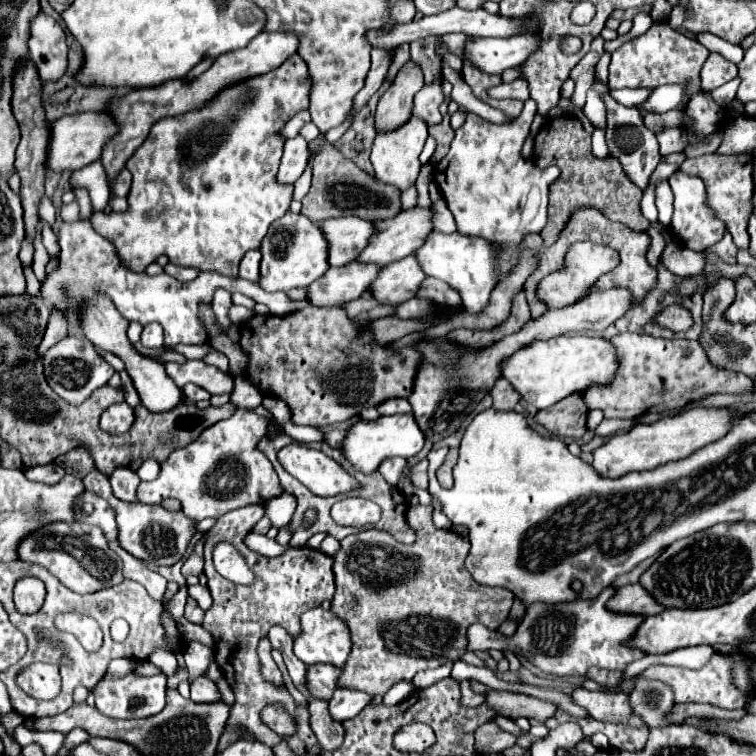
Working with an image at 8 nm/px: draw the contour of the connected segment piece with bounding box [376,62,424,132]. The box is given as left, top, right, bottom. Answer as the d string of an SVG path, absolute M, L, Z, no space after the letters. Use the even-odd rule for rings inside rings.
M406 62L392 86L384 92L376 108L376 132L378 130L398 130L402 122L410 120L412 98L424 86L422 70L414 62Z

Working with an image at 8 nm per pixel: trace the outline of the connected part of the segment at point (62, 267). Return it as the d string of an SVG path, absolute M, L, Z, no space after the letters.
M72 222L60 224L58 232L58 244L60 244L60 256L58 256L58 266L46 278L42 280L40 294L48 302L52 310L60 310L66 314L72 330L80 330L78 326L78 314L74 310L66 310L66 298L74 300L88 300L94 290L102 290L106 294L116 310L130 322L140 322L142 326L150 322L158 322L164 328L164 344L196 344L202 346L202 342L208 340L206 330L198 322L198 302L206 296L206 302L212 300L212 294L216 288L226 288L230 293L243 293L252 298L256 303L265 304L272 315L283 316L290 311L302 310L308 306L306 300L302 302L290 302L285 292L278 291L268 293L262 290L257 283L251 283L242 278L226 278L224 274L214 274L214 272L202 272L196 280L192 282L178 282L176 278L168 274L158 274L158 276L148 276L146 272L130 272L126 270L116 256L114 246L102 238L90 222Z

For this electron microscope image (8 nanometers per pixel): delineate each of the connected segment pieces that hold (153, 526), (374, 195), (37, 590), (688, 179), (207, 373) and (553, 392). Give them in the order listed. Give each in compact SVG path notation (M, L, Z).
M110 500L110 506L116 510L116 524L118 524L118 542L120 546L130 552L134 558L154 564L154 566L172 566L176 564L192 536L196 534L196 522L186 518L184 512L170 512L162 504L140 504L140 502L122 502Z
M318 136L316 140L310 142L310 152L316 152L312 160L312 186L302 200L300 212L306 214L306 218L310 218L314 224L338 216L358 216L366 220L378 220L390 218L400 212L398 200L400 192L364 174L356 164L346 160L332 144L328 144L324 136Z
M34 576L20 578L14 586L14 604L22 614L34 614L44 604L44 596L44 582Z
M680 170L674 172L668 180L670 180L672 192L674 192L674 216L672 216L672 224L670 224L672 232L676 232L690 250L704 250L704 248L716 244L722 238L726 226L724 226L724 222L714 218L710 208L704 206L704 200L706 200L704 182L698 176L688 176Z
M188 360L186 364L168 362L166 372L178 386L194 382L210 394L232 394L234 390L234 378L230 374L218 370L216 366L208 366L202 360Z
M558 336L532 342L530 346L516 350L510 358L502 360L500 372L502 378L506 378L528 404L540 410L574 392L586 392L594 382L608 384L616 374L616 368L616 350L610 340L590 336Z

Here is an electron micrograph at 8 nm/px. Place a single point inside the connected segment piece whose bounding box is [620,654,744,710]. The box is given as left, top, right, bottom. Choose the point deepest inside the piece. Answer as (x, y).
(712, 684)

